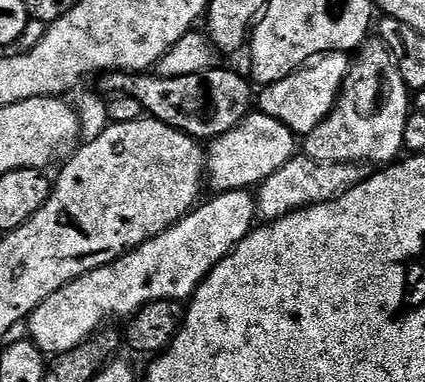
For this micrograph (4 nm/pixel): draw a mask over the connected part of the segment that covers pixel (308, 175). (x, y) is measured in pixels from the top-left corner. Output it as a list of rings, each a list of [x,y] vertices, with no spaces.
[[[306,156],[291,158],[273,176],[264,180],[262,186],[257,190],[257,214],[260,219],[274,220],[291,214],[294,210],[303,210],[306,206],[316,206],[319,202],[331,202],[337,196],[349,192],[357,184],[361,184],[367,177],[370,177],[373,170],[370,165],[357,162],[318,162]]]

